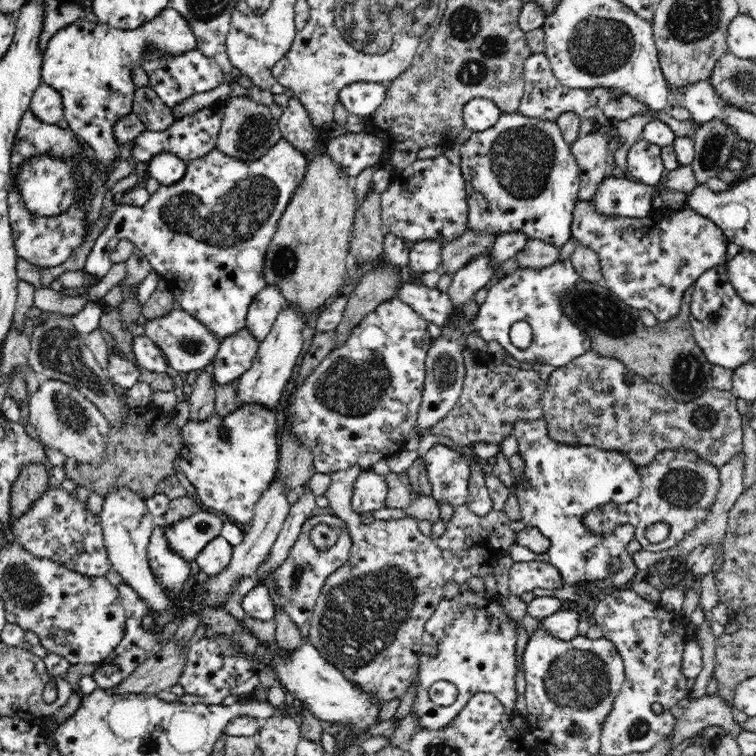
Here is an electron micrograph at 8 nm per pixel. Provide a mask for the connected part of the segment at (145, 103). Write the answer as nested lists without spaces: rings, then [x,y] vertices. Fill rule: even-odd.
[[[149,85],[136,86],[131,108],[142,121],[145,131],[164,132],[176,121],[171,108],[160,100]]]

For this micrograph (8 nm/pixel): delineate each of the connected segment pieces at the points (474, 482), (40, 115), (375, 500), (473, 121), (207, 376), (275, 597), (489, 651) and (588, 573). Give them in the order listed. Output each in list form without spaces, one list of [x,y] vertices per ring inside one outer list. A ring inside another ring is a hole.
[[[462,445],[453,446],[453,450],[468,462],[468,496],[466,500],[467,508],[478,516],[484,516],[493,510],[493,501],[490,499],[488,488],[486,487],[487,465],[482,460],[472,455],[467,448]]]
[[[41,83],[29,102],[30,113],[46,125],[58,125],[63,120],[63,104],[57,90]]]
[[[372,468],[364,469],[354,482],[351,494],[352,511],[361,515],[387,508],[387,492],[385,478]]]
[[[482,97],[469,100],[463,106],[464,128],[472,133],[482,132],[492,128],[498,122],[501,114],[500,108],[491,100]]]
[[[204,368],[198,373],[193,391],[188,397],[190,419],[204,420],[214,414],[215,410],[215,385],[214,375],[209,368]]]
[[[318,511],[313,514],[313,518],[307,520],[302,526],[300,536],[296,538],[296,542],[290,547],[288,556],[271,574],[272,580],[270,580],[267,588],[270,599],[272,599],[272,603],[274,604],[274,611],[285,612],[298,628],[302,628],[306,622],[309,622],[314,616],[317,599],[326,577],[348,560],[351,544],[352,540],[347,530],[347,525],[342,520],[336,519],[336,516],[332,516],[327,511]],[[318,524],[328,524],[341,531],[340,540],[330,550],[326,550],[326,552],[318,552],[310,539],[310,530]]]
[[[468,593],[462,596],[458,594],[457,598],[444,600],[436,612],[427,620],[424,626],[424,644],[422,644],[422,654],[420,654],[420,668],[416,674],[416,680],[419,680],[417,687],[417,699],[413,707],[417,708],[419,714],[420,727],[437,729],[445,727],[450,720],[458,714],[467,700],[477,692],[490,692],[498,697],[498,700],[506,707],[506,712],[510,715],[516,714],[514,702],[516,700],[516,688],[514,687],[514,651],[516,650],[516,637],[514,636],[514,619],[510,618],[500,605],[498,599],[489,598],[482,593]],[[438,680],[452,682],[457,688],[457,699],[450,706],[436,705],[430,697],[430,686]]]
[[[544,418],[534,422],[516,422],[512,435],[519,442],[525,472],[522,478],[517,479],[520,485],[517,495],[522,519],[514,522],[511,528],[516,533],[528,527],[537,528],[550,541],[550,546],[538,554],[514,544],[510,546],[510,558],[515,563],[536,561],[551,564],[559,572],[561,580],[561,585],[556,590],[536,588],[531,591],[533,595],[554,596],[565,605],[582,607],[594,599],[580,595],[573,586],[574,583],[610,578],[612,588],[623,588],[629,584],[638,570],[625,546],[635,539],[635,529],[631,525],[622,524],[612,532],[599,536],[585,526],[585,516],[609,503],[624,505],[640,496],[643,483],[634,461],[618,450],[558,442],[548,435]],[[614,558],[620,562],[618,568],[610,567]]]

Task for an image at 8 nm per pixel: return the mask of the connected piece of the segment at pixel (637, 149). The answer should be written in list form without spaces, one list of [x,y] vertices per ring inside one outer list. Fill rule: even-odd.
[[[639,138],[627,151],[627,170],[636,181],[655,186],[662,180],[661,147]]]

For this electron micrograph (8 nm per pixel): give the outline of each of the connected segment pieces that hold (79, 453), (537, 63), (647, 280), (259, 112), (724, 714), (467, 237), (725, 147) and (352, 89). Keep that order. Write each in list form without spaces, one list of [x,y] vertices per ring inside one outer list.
[[[41,378],[38,389],[31,394],[29,411],[29,424],[36,428],[42,442],[50,448],[61,450],[66,457],[87,462],[87,464],[98,464],[98,461],[104,458],[105,438],[109,431],[109,422],[74,385],[62,380]]]
[[[532,54],[523,66],[525,74],[525,89],[519,104],[519,112],[528,116],[529,118],[540,118],[541,120],[552,120],[556,121],[556,118],[560,116],[562,112],[574,112],[578,114],[582,119],[593,120],[595,123],[600,125],[617,127],[620,122],[624,122],[633,116],[644,116],[651,111],[651,108],[646,103],[634,99],[628,92],[622,91],[616,93],[614,89],[608,87],[594,87],[594,88],[570,88],[560,83],[556,78],[554,71],[550,66],[550,60],[548,56],[543,54]]]
[[[578,201],[573,212],[571,235],[580,244],[596,251],[601,263],[604,286],[612,291],[622,302],[639,312],[646,309],[654,313],[657,322],[668,320],[680,314],[682,294],[707,268],[726,263],[726,245],[729,239],[725,232],[710,219],[691,210],[667,207],[654,209],[643,219],[606,218],[598,216],[590,201]]]
[[[248,95],[230,96],[225,101],[221,130],[217,136],[220,151],[240,160],[256,160],[264,156],[281,138],[279,121],[272,118],[269,106],[250,99]]]
[[[720,693],[699,697],[688,696],[688,707],[678,718],[671,735],[674,747],[688,738],[694,737],[707,726],[721,726],[725,733],[740,734],[740,725],[732,719],[733,703]]]
[[[468,226],[457,237],[441,242],[441,265],[444,271],[454,274],[478,254],[492,247],[500,231],[474,231]]]
[[[713,119],[706,124],[699,124],[692,137],[695,155],[689,167],[693,170],[698,185],[704,185],[710,178],[716,177],[722,167],[729,160],[733,144],[738,142],[738,134],[732,126],[724,126],[718,119]]]
[[[353,82],[341,88],[337,98],[350,114],[367,119],[386,100],[388,87],[389,83]]]

